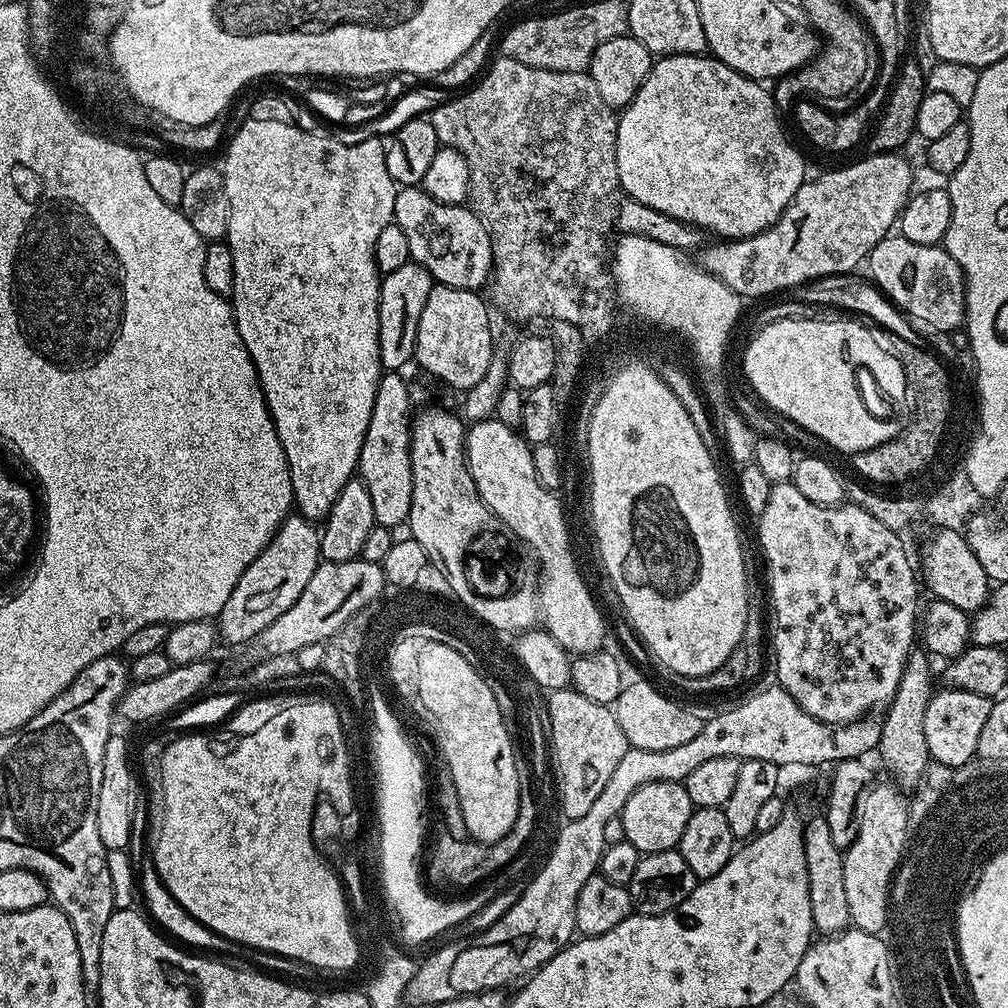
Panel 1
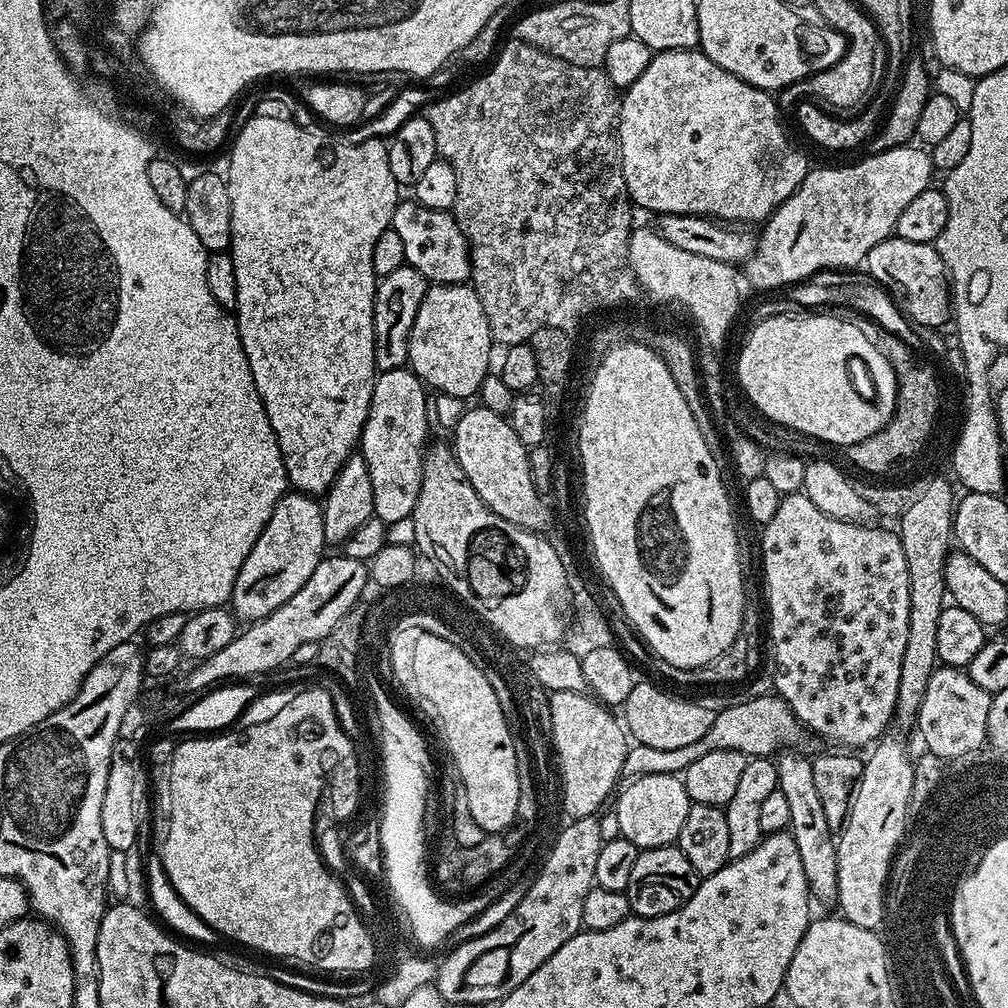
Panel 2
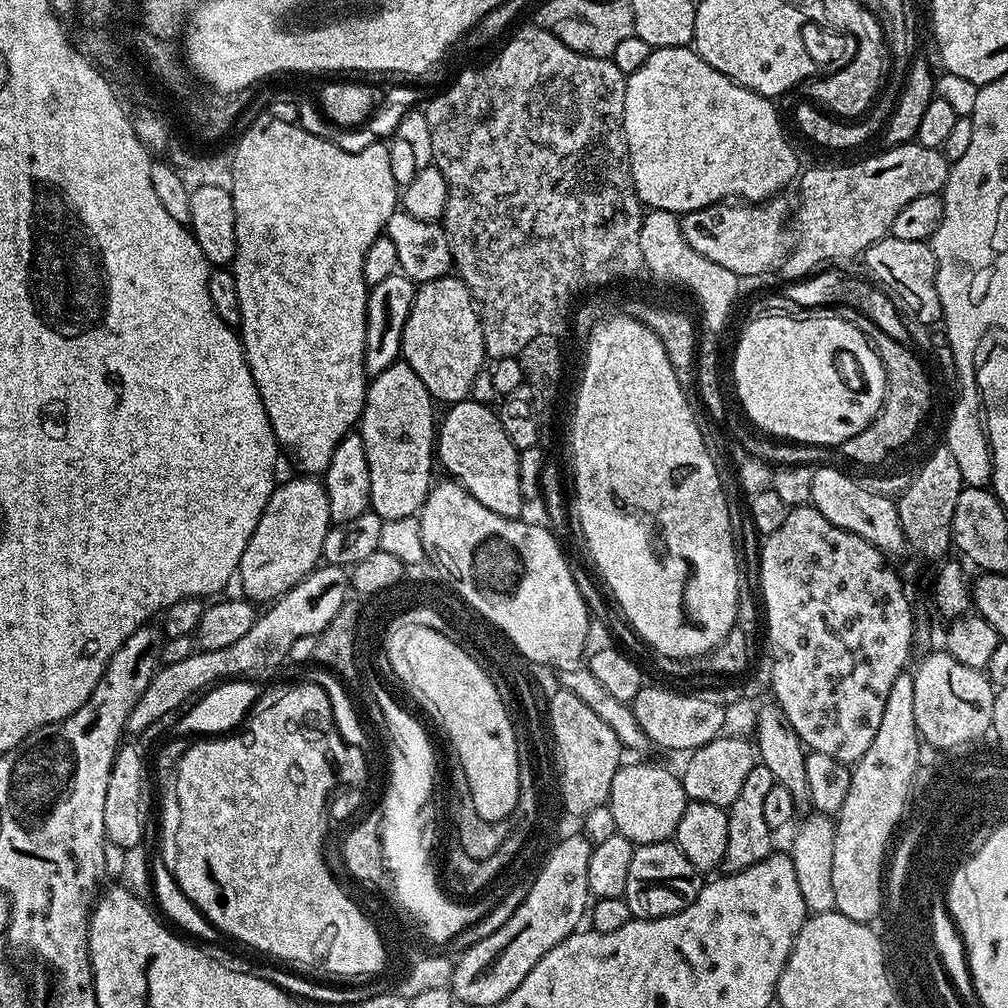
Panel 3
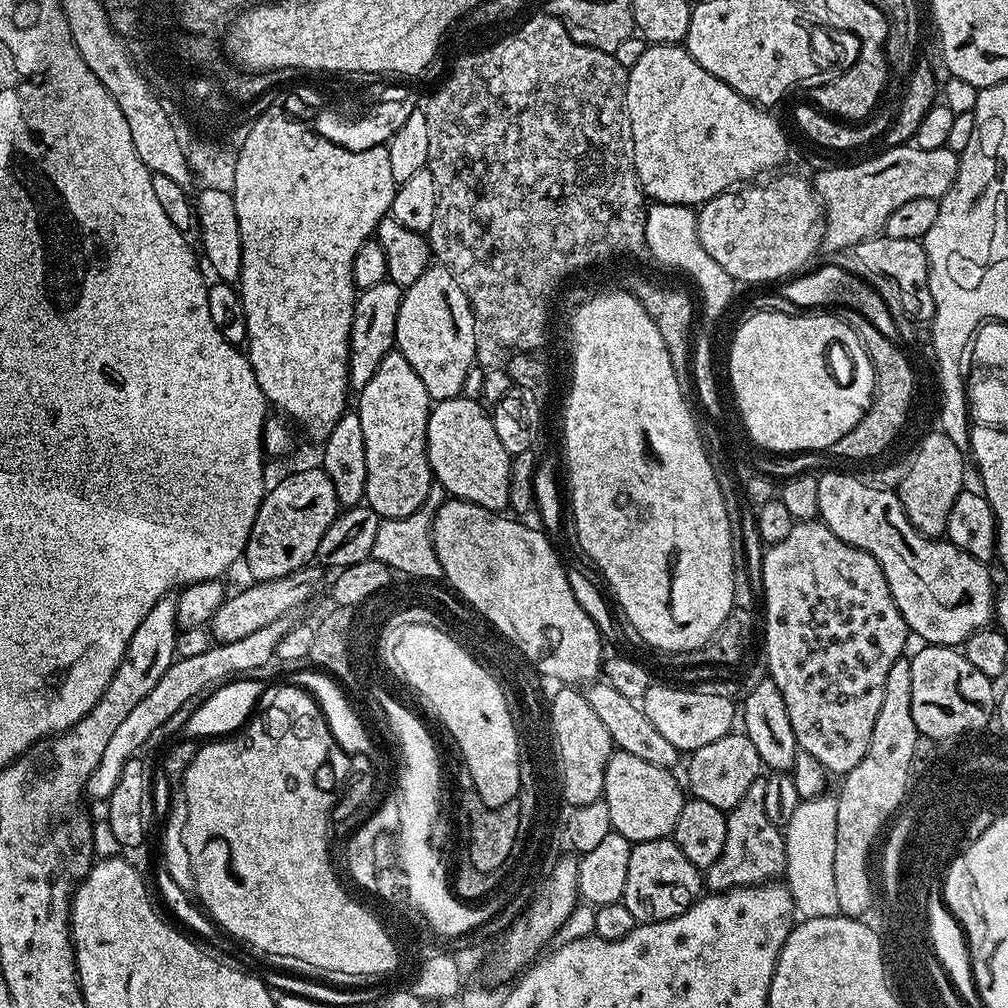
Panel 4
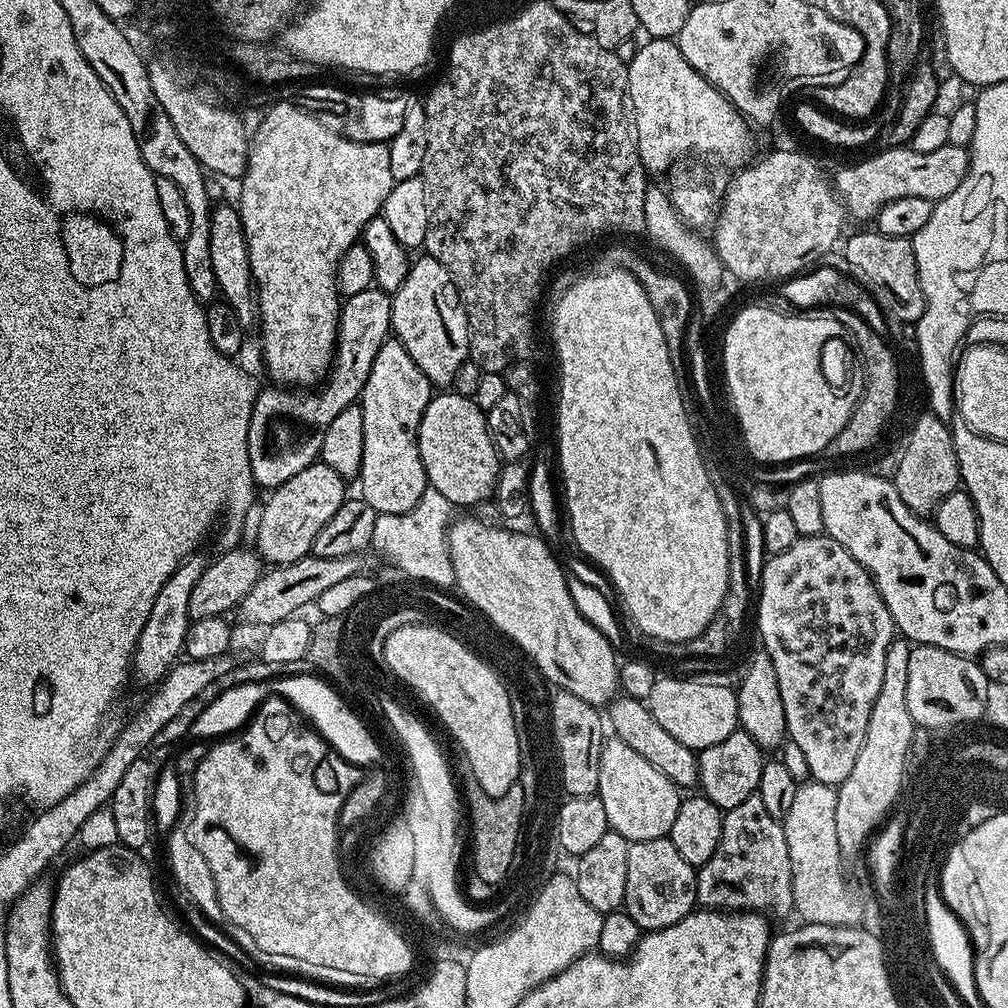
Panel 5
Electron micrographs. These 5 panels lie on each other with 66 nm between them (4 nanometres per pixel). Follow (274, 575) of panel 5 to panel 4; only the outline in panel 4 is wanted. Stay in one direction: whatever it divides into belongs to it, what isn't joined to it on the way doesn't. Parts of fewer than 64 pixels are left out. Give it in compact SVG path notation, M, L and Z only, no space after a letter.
M316 566L299 568L296 572L286 574L282 578L255 581L250 587L225 597L225 600L218 608L210 625L213 641L219 644L226 642L236 642L241 638L246 638L249 634L254 634L271 622L283 619L296 607L307 602L312 595L320 588L321 569Z

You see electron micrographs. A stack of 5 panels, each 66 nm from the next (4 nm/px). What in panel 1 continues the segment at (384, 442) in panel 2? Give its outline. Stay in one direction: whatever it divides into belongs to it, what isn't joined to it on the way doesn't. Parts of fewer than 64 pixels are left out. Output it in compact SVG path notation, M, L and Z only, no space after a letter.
M400 374L381 375L378 394L374 398L374 414L362 442L359 479L370 490L374 502L374 518L381 528L393 528L407 521L412 501L412 471L410 470L410 442L412 441L412 392Z

